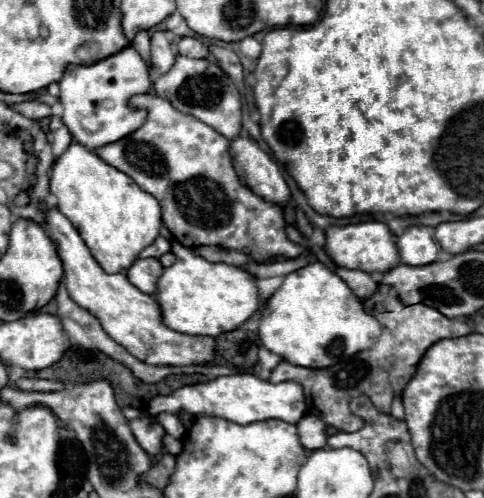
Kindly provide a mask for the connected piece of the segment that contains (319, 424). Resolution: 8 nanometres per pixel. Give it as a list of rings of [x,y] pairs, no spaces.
[[[314,414],[304,416],[296,424],[296,428],[298,428],[300,444],[306,450],[318,450],[318,448],[326,446],[326,424],[318,416],[314,416]]]

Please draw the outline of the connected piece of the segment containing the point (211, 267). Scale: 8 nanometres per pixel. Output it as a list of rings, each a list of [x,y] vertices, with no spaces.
[[[176,240],[172,242],[172,252],[176,262],[158,278],[154,292],[154,298],[162,310],[162,322],[168,328],[190,336],[216,338],[238,328],[258,310],[256,280],[246,270],[224,262],[212,264]]]

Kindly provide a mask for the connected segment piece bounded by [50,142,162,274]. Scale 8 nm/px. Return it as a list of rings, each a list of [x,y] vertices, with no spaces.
[[[72,142],[54,162],[50,194],[58,200],[56,208],[74,224],[94,260],[108,274],[128,270],[138,254],[156,240],[162,226],[158,200],[78,142]]]

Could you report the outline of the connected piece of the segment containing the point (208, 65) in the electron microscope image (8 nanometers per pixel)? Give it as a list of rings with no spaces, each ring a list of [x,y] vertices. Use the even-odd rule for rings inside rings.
[[[178,56],[172,70],[154,80],[154,92],[172,102],[172,106],[180,112],[192,114],[200,122],[212,126],[228,140],[234,140],[240,134],[240,94],[228,74],[224,74],[216,62],[210,62],[206,58],[196,60],[188,56]]]

